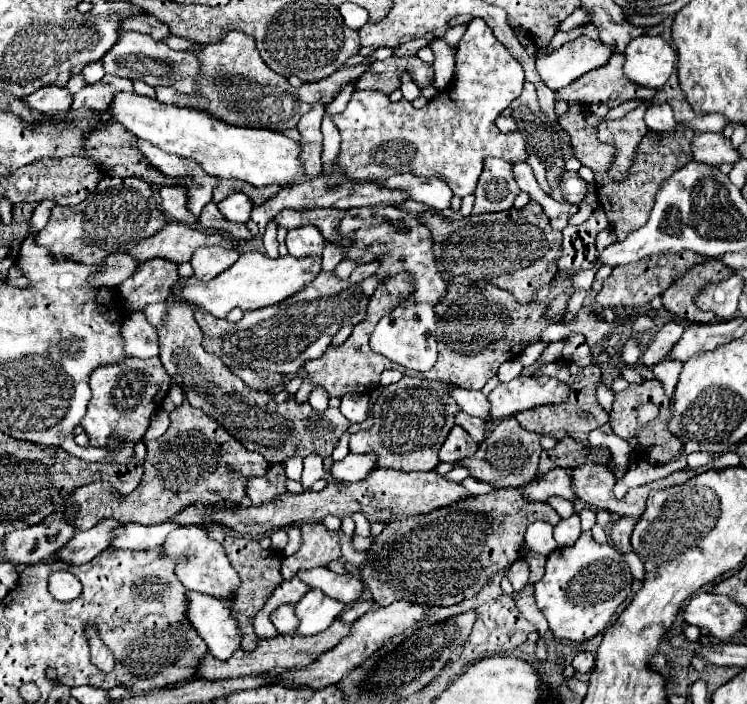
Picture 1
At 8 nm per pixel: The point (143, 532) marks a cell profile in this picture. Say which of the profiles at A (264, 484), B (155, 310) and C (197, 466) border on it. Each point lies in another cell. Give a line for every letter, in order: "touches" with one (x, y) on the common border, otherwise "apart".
A: apart
B: apart
C: touches (145, 524)

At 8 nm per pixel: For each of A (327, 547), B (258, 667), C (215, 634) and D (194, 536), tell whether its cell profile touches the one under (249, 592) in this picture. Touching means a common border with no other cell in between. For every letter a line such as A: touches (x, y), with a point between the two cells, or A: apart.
A: touches (279, 569)
B: touches (249, 648)
C: touches (235, 621)
D: touches (232, 566)

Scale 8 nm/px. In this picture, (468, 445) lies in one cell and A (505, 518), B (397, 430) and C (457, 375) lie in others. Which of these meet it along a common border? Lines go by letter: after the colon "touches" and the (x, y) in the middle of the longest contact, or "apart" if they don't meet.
A: apart
B: touches (442, 443)
C: apart

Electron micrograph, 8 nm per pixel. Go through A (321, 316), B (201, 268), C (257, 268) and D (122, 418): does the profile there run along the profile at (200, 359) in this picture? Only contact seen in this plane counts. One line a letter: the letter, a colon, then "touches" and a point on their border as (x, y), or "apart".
A: touches (203, 341)
B: apart
C: touches (182, 302)
D: touches (164, 369)

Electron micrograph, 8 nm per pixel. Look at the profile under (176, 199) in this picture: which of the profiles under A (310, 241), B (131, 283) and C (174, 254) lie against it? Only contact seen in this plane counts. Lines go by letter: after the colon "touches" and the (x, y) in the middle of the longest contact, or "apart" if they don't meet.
A: apart
B: apart
C: touches (183, 223)

